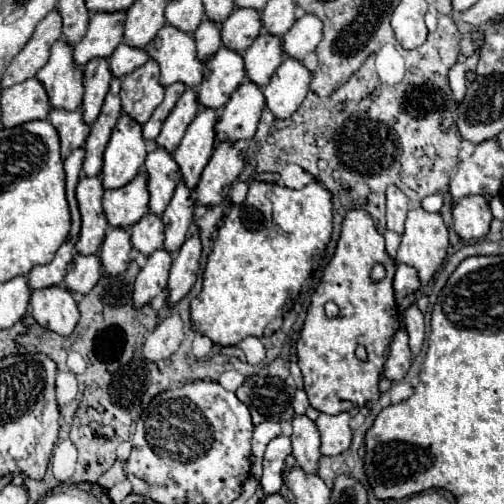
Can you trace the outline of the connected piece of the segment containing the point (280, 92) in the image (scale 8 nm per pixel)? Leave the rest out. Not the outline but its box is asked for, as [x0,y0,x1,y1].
[263,57,311,119]

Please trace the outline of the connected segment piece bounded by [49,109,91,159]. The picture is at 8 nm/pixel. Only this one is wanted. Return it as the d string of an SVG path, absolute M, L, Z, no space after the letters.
M53 109L49 113L49 121L55 125L59 137L61 137L61 157L67 159L71 151L81 147L87 141L87 135L91 127L83 123L83 111L63 111Z

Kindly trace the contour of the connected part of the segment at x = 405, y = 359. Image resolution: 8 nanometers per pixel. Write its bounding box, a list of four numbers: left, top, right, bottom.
[381,329,411,381]

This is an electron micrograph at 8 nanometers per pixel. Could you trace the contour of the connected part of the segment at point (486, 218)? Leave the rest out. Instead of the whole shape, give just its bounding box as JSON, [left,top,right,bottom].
[453,195,493,241]

